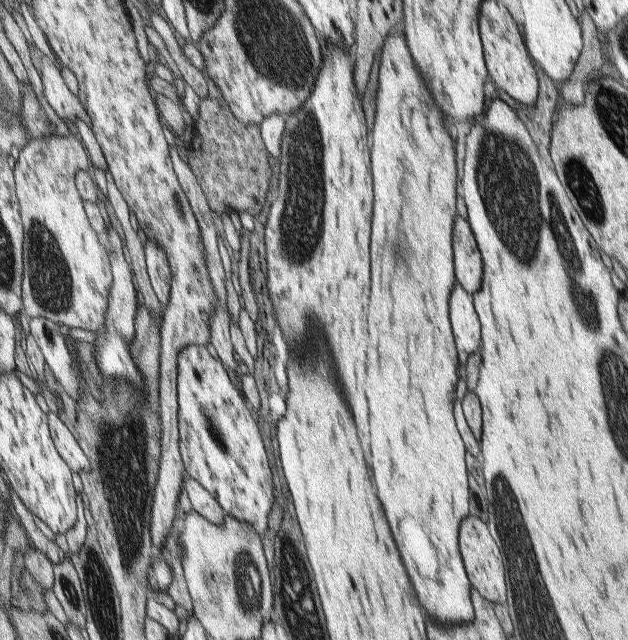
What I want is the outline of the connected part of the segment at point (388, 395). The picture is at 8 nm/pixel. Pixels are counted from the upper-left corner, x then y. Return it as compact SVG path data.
M403 32L385 38L380 50L380 65L378 68L378 92L376 92L376 116L372 126L371 148L371 177L374 178L376 192L376 216L372 216L372 304L368 304L368 336L372 336L372 352L368 352L368 368L372 368L372 388L368 388L368 410L370 410L370 462L372 476L376 480L376 494L384 500L384 508L388 508L388 524L392 524L392 536L396 536L396 544L400 544L400 556L404 556L404 568L408 568L408 576L412 576L412 584L416 584L416 598L422 608L430 614L430 618L442 624L454 622L467 623L473 619L474 606L471 604L469 590L471 584L466 576L465 568L459 553L458 533L460 520L468 514L468 480L464 468L464 444L460 434L456 432L452 418L452 402L456 388L457 350L452 340L450 324L448 324L448 294L454 286L454 270L452 270L452 220L456 216L454 210L454 186L456 186L456 168L454 168L454 142L448 136L442 114L438 110L431 89L427 87L423 74L415 65L411 51L407 47L407 38Z

